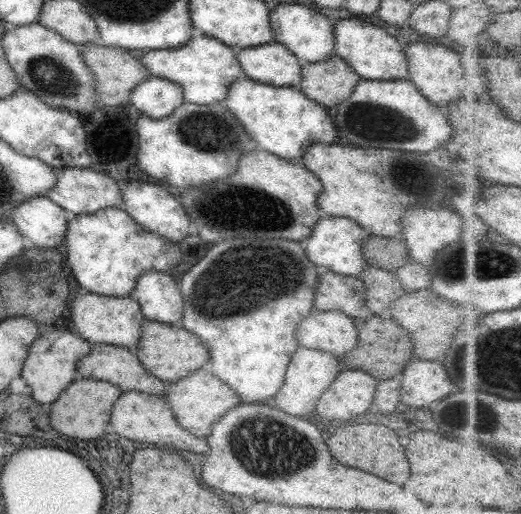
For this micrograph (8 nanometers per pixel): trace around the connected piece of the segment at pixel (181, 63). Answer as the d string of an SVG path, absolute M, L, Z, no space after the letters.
M204 35L190 37L190 41L181 47L144 51L139 61L151 76L161 77L180 86L183 102L196 105L220 104L226 97L230 84L245 77L236 60L236 49Z

